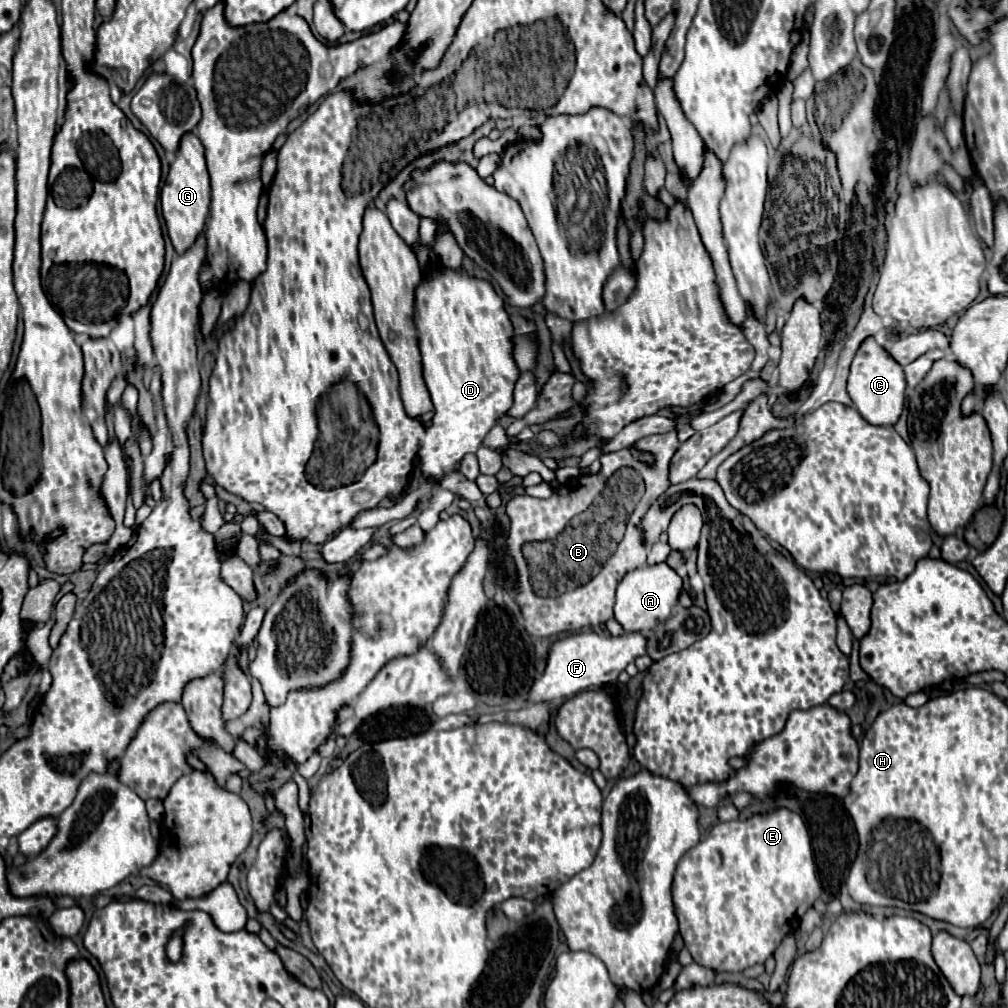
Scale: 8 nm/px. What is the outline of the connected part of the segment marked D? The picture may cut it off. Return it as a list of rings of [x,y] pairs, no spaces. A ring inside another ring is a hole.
[[[445,267],[433,275],[425,275],[417,287],[415,323],[423,355],[423,377],[435,405],[433,425],[427,427],[427,435],[419,447],[419,457],[423,461],[423,475],[441,479],[451,469],[459,469],[459,461],[465,453],[475,453],[481,447],[483,437],[495,425],[497,417],[503,417],[513,405],[513,385],[519,377],[519,369],[511,353],[513,325],[505,313],[503,299],[487,281],[469,277],[465,271],[451,271]]]

